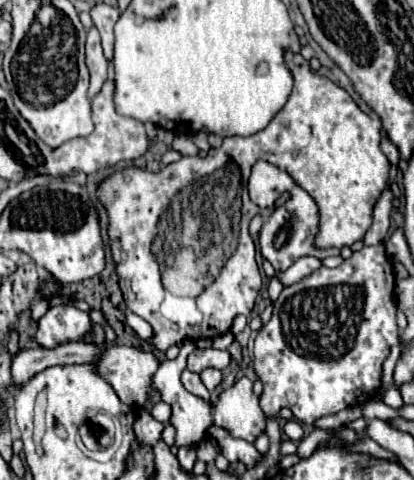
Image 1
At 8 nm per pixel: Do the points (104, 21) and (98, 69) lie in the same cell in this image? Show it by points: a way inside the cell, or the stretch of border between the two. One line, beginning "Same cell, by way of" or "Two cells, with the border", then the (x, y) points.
Two cells, with the border (95, 27), (99, 31), (101, 37), (101, 44), (103, 47), (104, 57), (106, 57), (106, 59), (111, 64)

